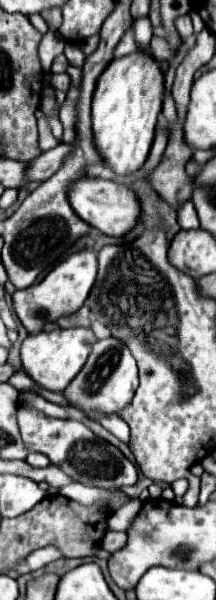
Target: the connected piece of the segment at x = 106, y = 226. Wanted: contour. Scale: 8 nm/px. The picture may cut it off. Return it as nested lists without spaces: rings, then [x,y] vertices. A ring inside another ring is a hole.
[[[81,178],[75,184],[71,184],[69,204],[89,226],[115,238],[121,238],[127,232],[131,232],[141,216],[141,204],[137,194],[125,184],[117,184],[103,178]]]

